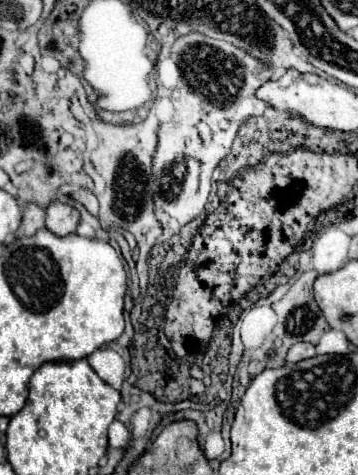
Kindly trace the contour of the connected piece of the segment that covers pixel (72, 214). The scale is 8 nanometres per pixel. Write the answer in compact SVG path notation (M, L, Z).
M51 202L47 206L47 228L57 236L73 234L79 224L79 212L63 202Z

